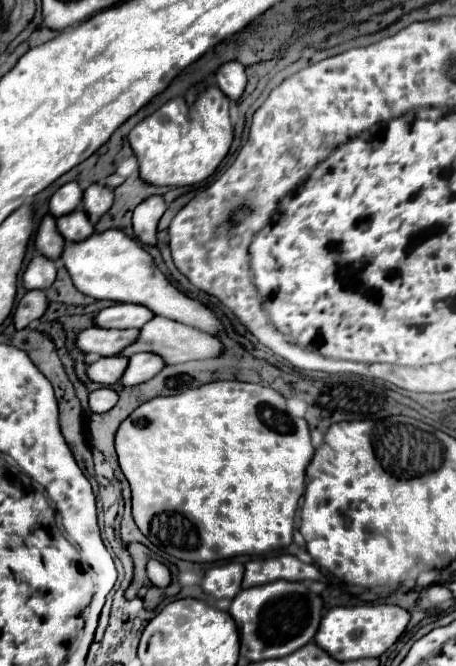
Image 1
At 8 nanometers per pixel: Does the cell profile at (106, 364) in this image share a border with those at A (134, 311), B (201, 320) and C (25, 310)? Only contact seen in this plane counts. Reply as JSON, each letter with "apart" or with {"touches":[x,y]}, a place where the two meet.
{"A":"apart","B":"apart","C":"apart"}

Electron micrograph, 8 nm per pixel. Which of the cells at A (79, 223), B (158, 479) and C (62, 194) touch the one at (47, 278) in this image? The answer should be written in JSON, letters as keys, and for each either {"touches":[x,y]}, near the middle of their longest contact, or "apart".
{"A":"apart","B":"apart","C":"apart"}

